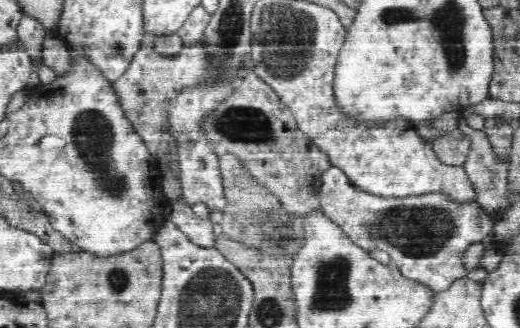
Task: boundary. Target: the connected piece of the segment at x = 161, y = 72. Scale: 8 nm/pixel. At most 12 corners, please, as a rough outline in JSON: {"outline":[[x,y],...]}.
{"outline":[[205,35],[173,54],[146,40],[113,81],[178,201],[174,103],[241,82],[249,57],[218,59]]}

